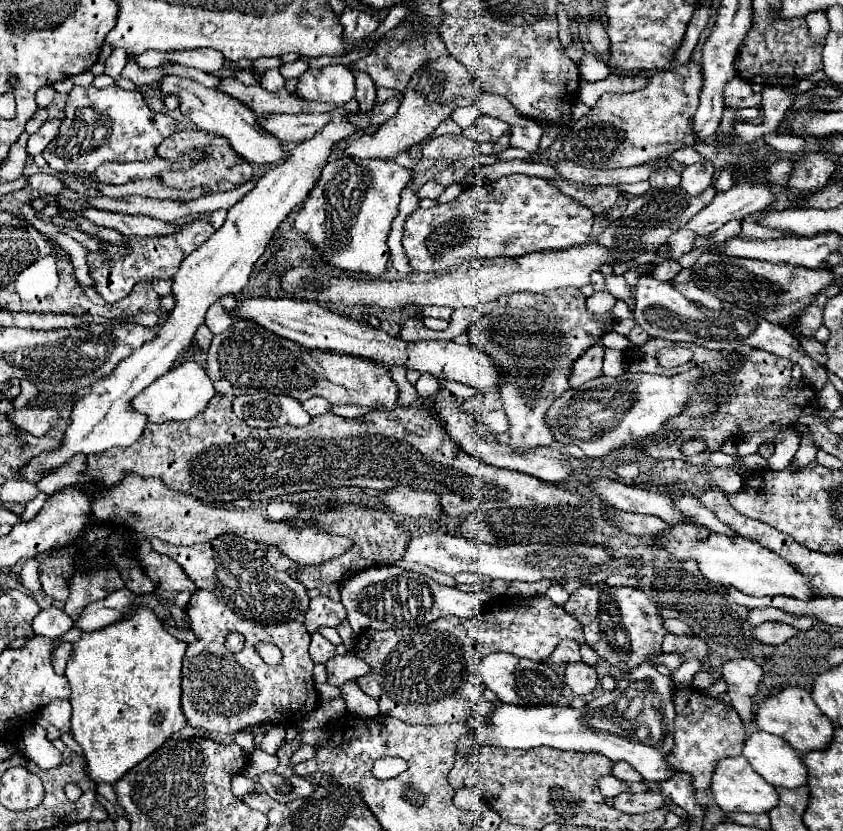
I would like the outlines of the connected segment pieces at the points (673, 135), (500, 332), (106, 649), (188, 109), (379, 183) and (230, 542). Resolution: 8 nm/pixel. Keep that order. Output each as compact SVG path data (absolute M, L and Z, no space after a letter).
M687 62L673 70L661 70L649 76L649 84L643 90L631 94L605 94L597 100L589 112L579 118L573 130L563 138L563 154L567 160L585 168L629 168L639 166L655 158L669 158L681 146L693 146L697 136L693 132L693 114L699 106L701 94L701 70L695 62Z
M577 288L549 290L541 294L517 292L509 296L507 306L497 306L483 320L469 328L471 344L495 360L503 370L503 410L509 418L509 446L515 452L551 446L553 434L545 424L545 412L551 402L569 390L567 376L573 362L603 334L597 330L605 328L597 324L587 308L585 296Z
M137 606L129 618L121 618L95 632L85 632L73 644L65 676L71 682L71 732L87 758L87 774L95 784L115 784L127 770L153 754L173 732L187 726L181 712L181 662L187 642L171 636L157 614Z
M165 76L161 80L161 94L167 96L177 96L179 98L179 108L183 112L185 118L189 118L199 130L205 132L213 132L217 136L223 136L231 142L233 150L245 158L251 164L269 164L269 162L281 162L285 158L283 150L281 150L281 142L273 136L269 136L265 130L261 130L255 122L255 112L247 106L243 106L241 102L237 102L235 98L221 94L213 88L205 88L199 82L181 78L181 76Z
M335 150L323 168L321 180L305 200L295 218L295 228L333 266L349 272L381 276L389 258L387 236L397 216L401 190L411 182L413 172L395 160L363 160Z
M233 534L219 536L209 544L191 546L165 544L163 540L157 538L148 538L148 540L159 554L173 558L185 570L185 574L195 582L197 588L213 592L217 598L225 600L229 608L239 610L243 616L251 620L253 618L257 620L261 616L263 620L267 620L267 624L283 624L289 620L301 622L305 618L305 612L309 608L307 588L299 580L291 578L287 572L275 570L269 564L269 560L265 560L265 550L257 542L249 542Z

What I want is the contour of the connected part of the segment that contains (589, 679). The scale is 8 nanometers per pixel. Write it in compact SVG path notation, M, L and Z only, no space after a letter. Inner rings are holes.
M577 662L565 668L565 684L573 690L573 694L591 694L597 688L597 672L595 668Z

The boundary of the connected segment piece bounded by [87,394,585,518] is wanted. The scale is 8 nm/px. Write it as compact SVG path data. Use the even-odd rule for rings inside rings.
M217 394L209 400L205 412L199 412L193 420L185 422L165 422L165 424L147 424L145 432L139 440L129 448L111 448L109 452L101 452L101 456L87 456L87 474L95 480L97 486L117 484L125 472L137 472L139 476L155 476L161 478L167 486L173 486L179 492L197 496L197 500L205 500L207 504L217 504L225 508L233 504L237 498L245 498L245 482L255 482L251 486L261 486L261 502L269 498L287 496L293 492L305 490L321 490L333 486L365 486L373 490L387 490L401 480L419 482L423 488L435 490L441 496L441 506L449 518L471 514L479 510L499 510L499 508L549 508L549 506L583 506L585 500L565 488L557 488L553 484L541 482L535 476L527 476L515 470L489 466L467 452L461 452L449 436L445 436L445 428L429 416L429 408L417 408L411 404L407 408L399 408L393 412L371 410L363 418L341 418L333 412L323 416L313 416L311 422L303 428L283 426L283 428L249 428L243 420L239 420L231 412L233 396Z

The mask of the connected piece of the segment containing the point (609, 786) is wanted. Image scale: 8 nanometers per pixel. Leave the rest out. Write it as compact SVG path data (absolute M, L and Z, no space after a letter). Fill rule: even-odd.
M605 776L599 780L599 790L603 796L607 798L615 798L623 792L643 792L647 790L647 786L643 786L645 782L639 782L639 784L631 784L631 782L625 782L625 780L619 780L615 776Z

